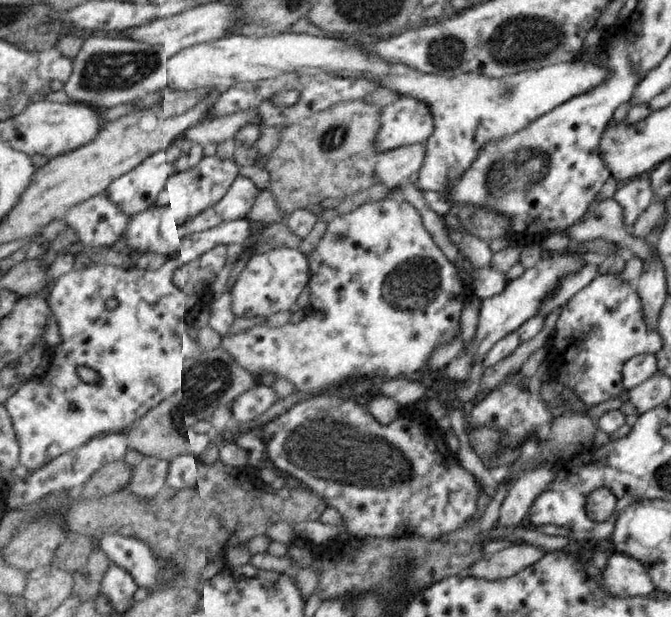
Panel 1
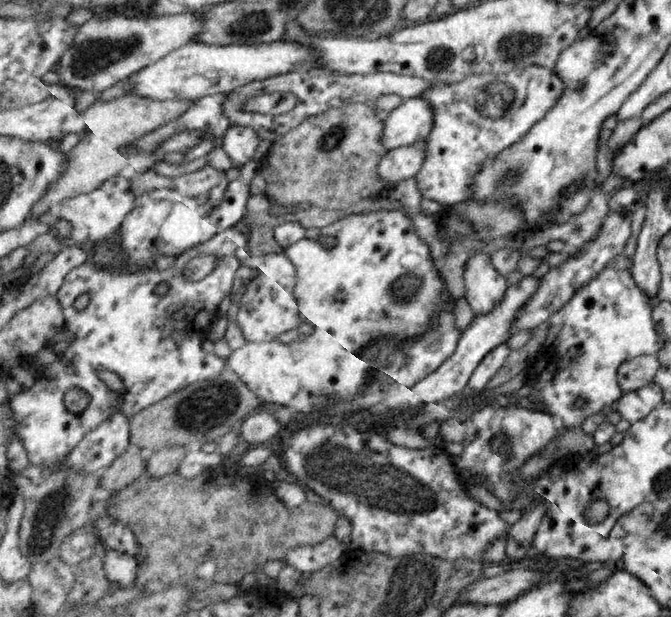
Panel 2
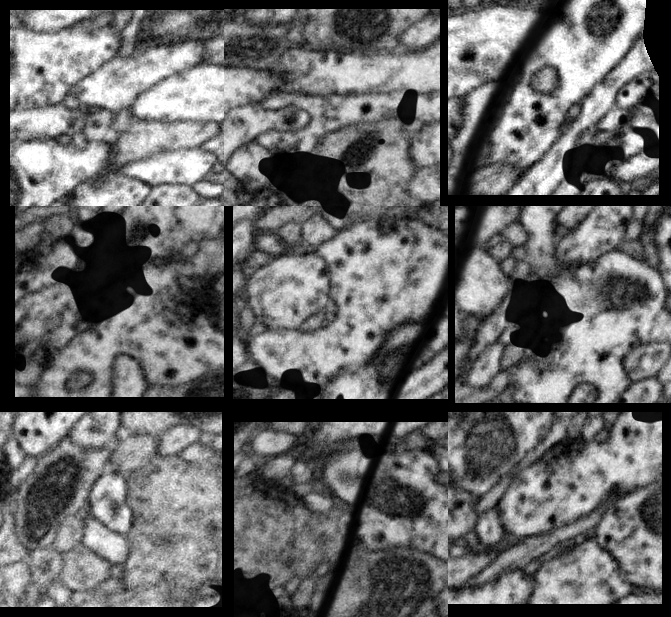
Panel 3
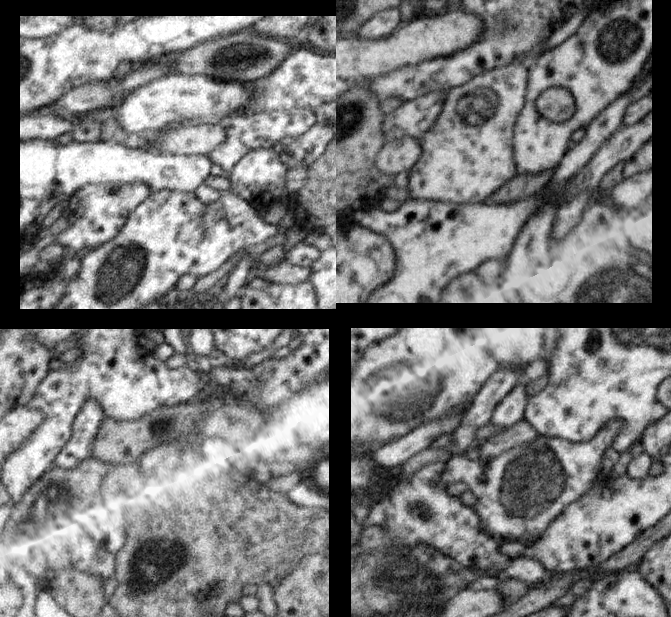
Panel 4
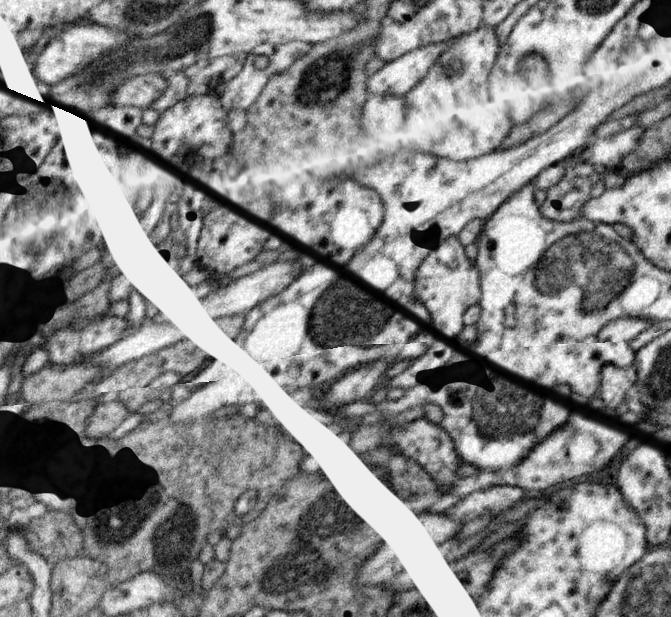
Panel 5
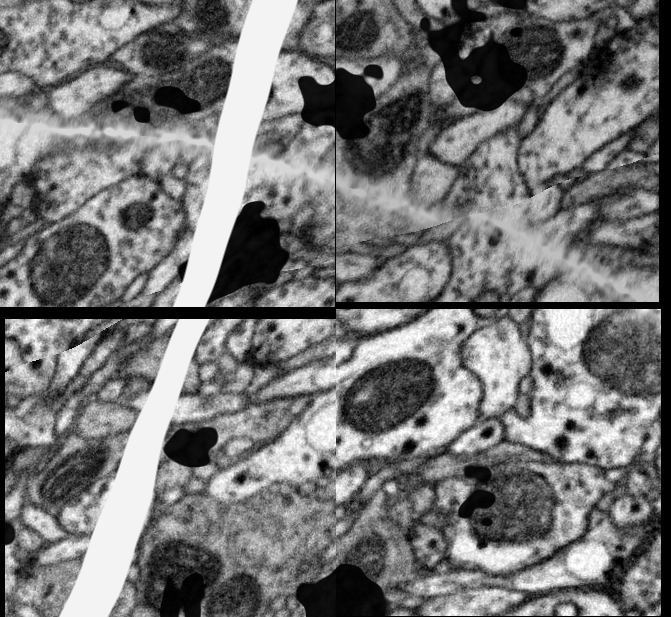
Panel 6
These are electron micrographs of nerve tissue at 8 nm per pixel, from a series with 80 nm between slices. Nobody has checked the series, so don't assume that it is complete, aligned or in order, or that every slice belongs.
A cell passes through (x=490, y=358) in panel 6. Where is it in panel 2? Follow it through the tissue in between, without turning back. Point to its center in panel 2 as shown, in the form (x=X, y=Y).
(x=484, y=288)

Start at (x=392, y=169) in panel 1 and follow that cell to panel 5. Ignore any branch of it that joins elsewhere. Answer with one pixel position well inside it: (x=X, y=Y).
(x=383, y=115)

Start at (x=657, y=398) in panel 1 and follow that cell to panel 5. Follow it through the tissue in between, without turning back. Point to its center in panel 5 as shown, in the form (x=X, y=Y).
(x=616, y=381)

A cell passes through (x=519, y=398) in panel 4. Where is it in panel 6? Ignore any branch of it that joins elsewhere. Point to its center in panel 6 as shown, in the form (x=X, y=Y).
(x=487, y=434)

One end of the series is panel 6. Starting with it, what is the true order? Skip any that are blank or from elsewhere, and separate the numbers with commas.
6, 5, 4, 3, 2, 1

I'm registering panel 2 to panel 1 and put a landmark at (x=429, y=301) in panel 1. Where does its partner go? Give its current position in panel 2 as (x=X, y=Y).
(x=421, y=307)

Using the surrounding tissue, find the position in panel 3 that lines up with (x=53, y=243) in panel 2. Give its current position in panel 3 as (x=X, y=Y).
(x=64, y=224)

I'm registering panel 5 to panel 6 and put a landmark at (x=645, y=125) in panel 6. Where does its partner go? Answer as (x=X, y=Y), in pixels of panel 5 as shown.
(x=620, y=35)

